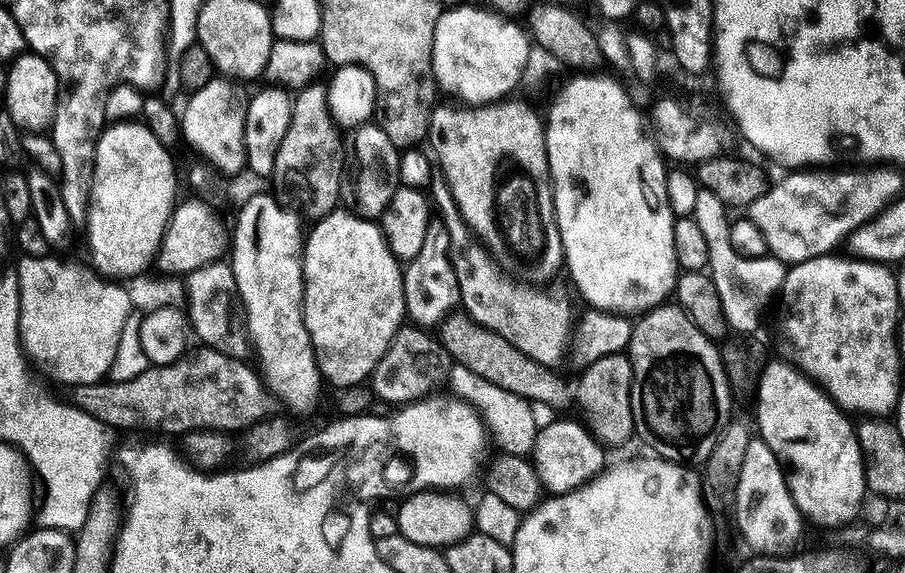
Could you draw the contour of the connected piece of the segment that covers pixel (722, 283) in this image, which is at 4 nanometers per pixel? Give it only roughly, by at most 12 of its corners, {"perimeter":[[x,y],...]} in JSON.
{"perimeter":[[700,188],[691,216],[729,329],[757,331],[787,265],[730,246],[728,207]]}

